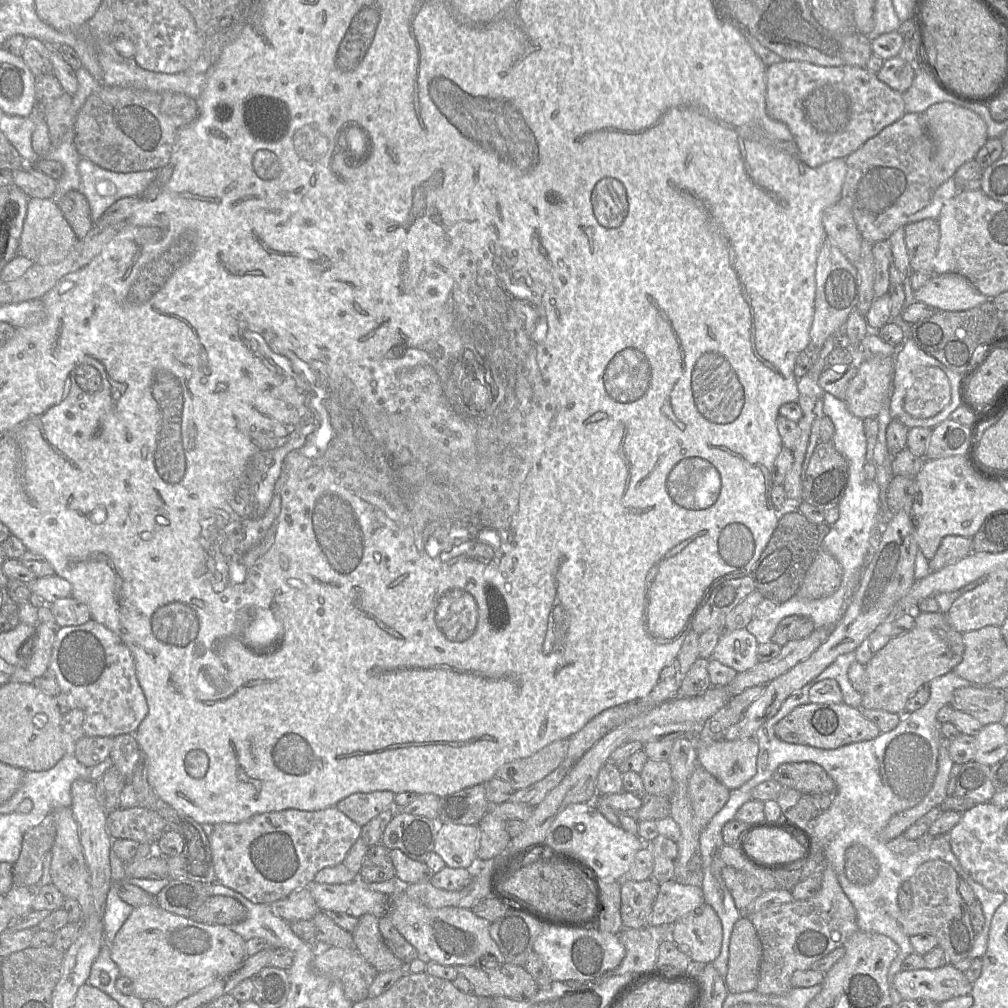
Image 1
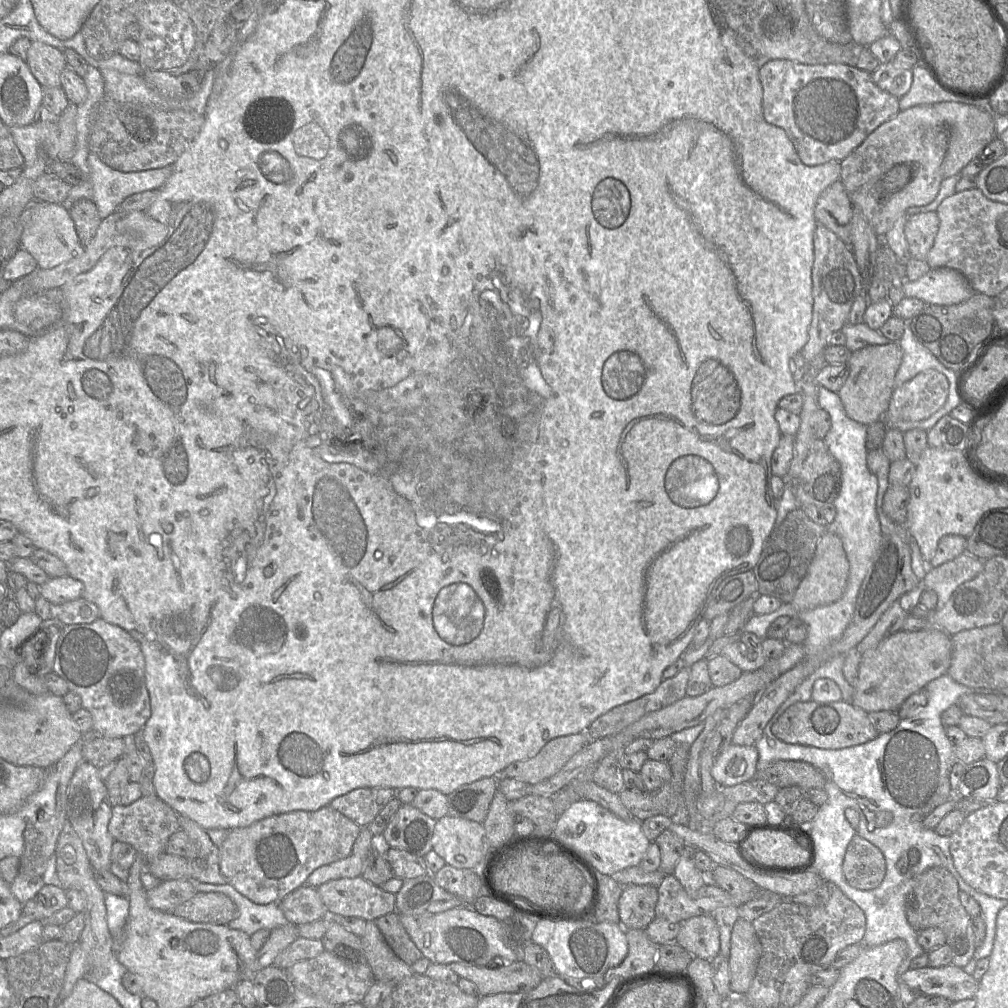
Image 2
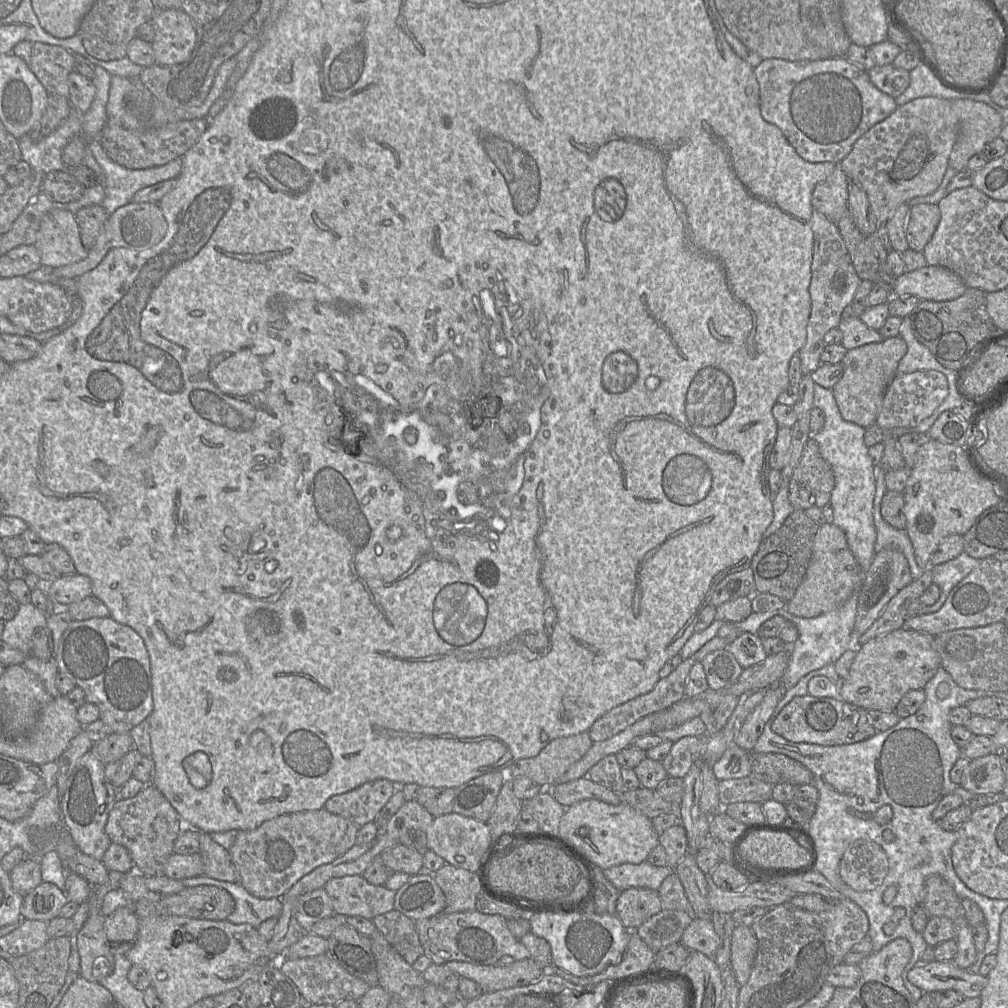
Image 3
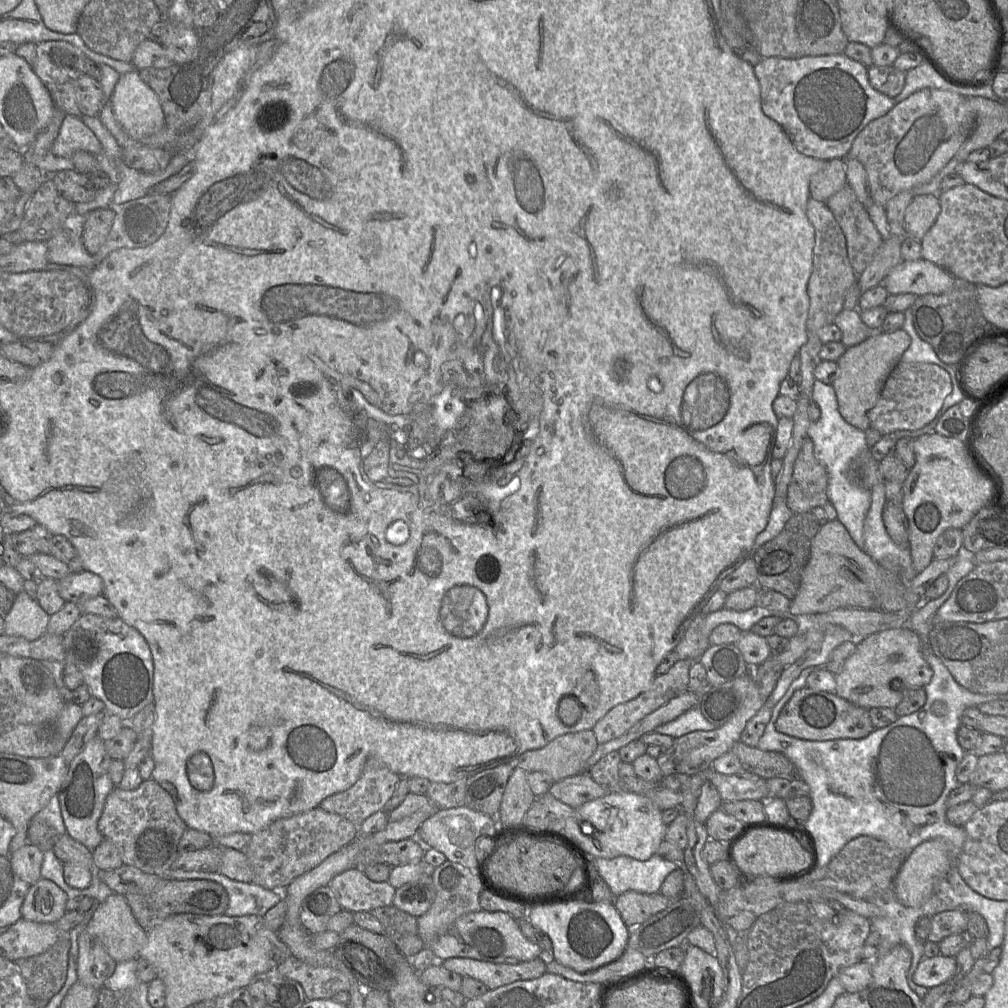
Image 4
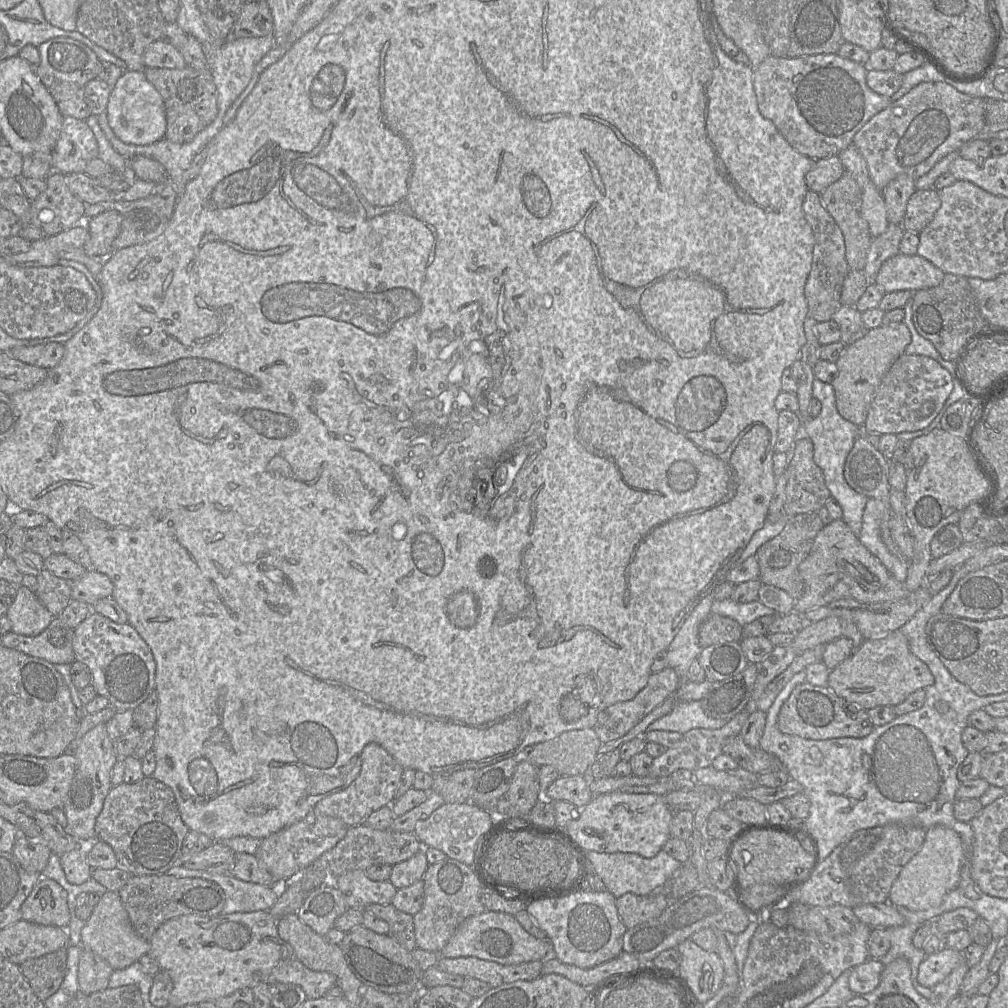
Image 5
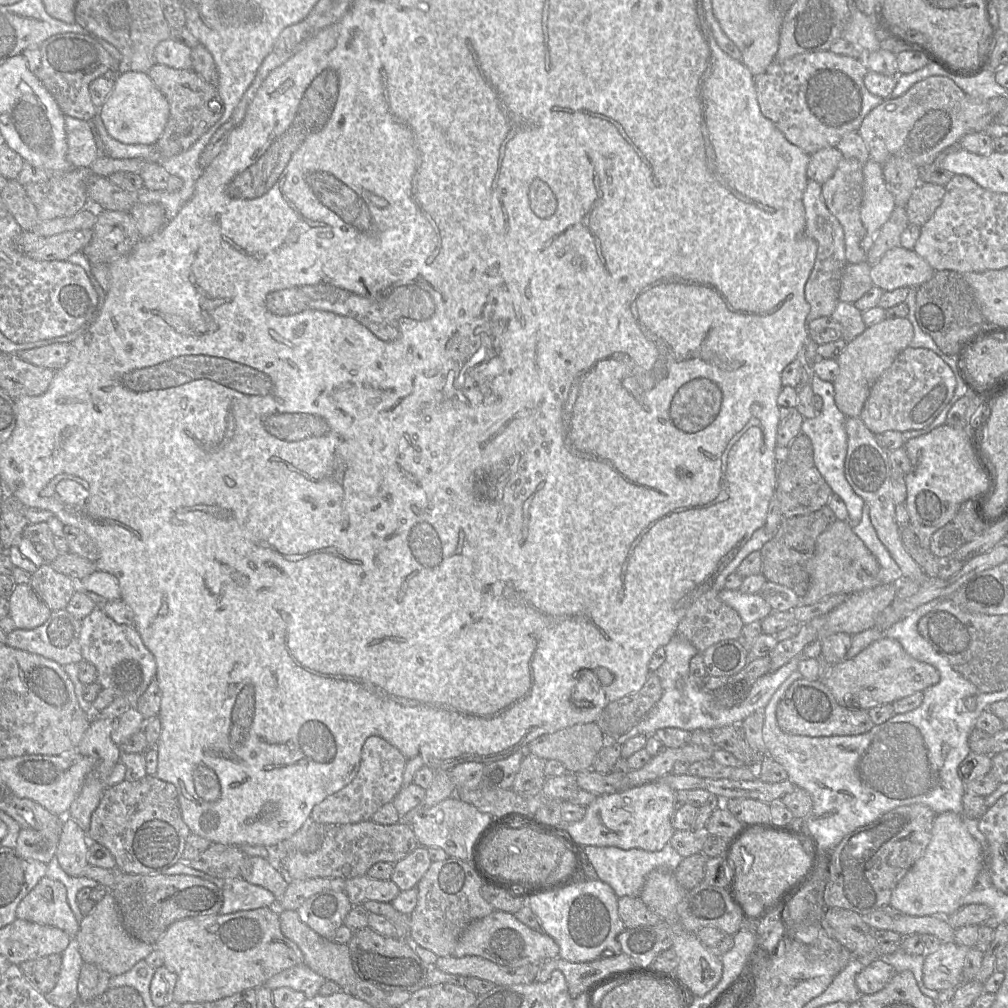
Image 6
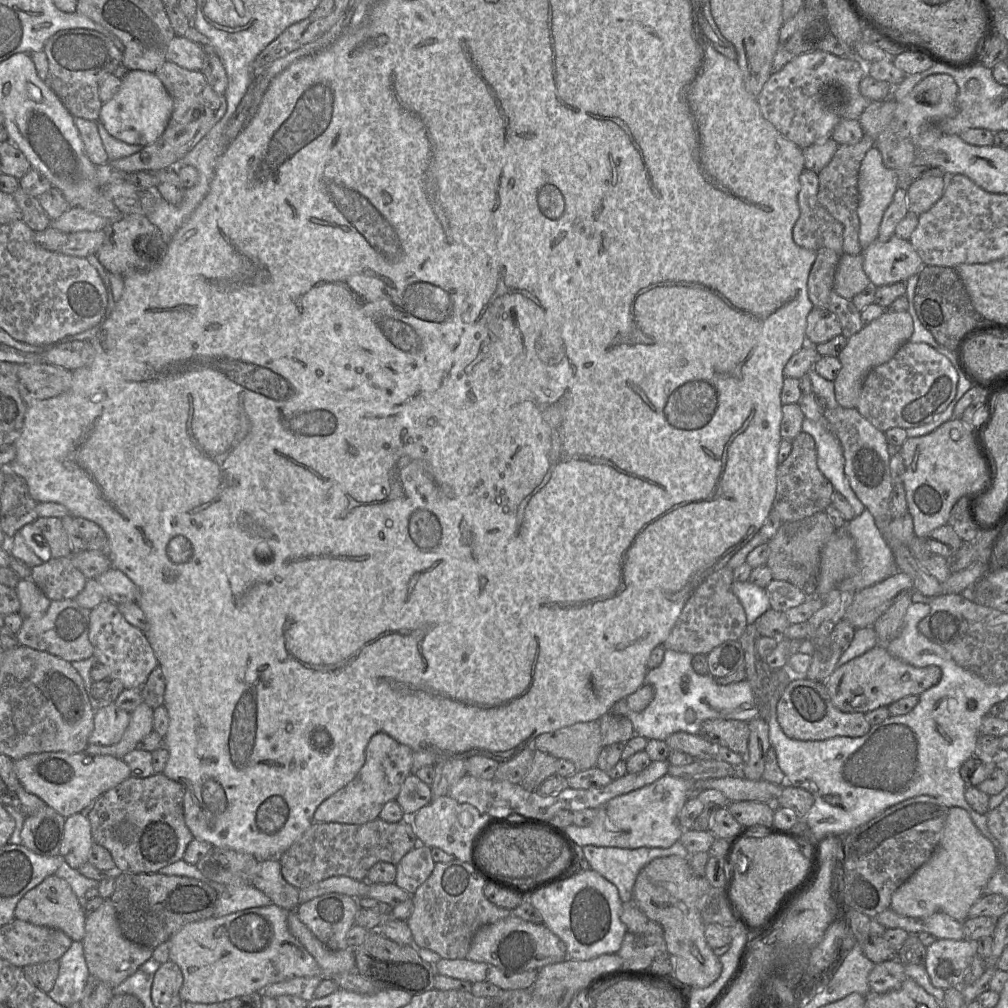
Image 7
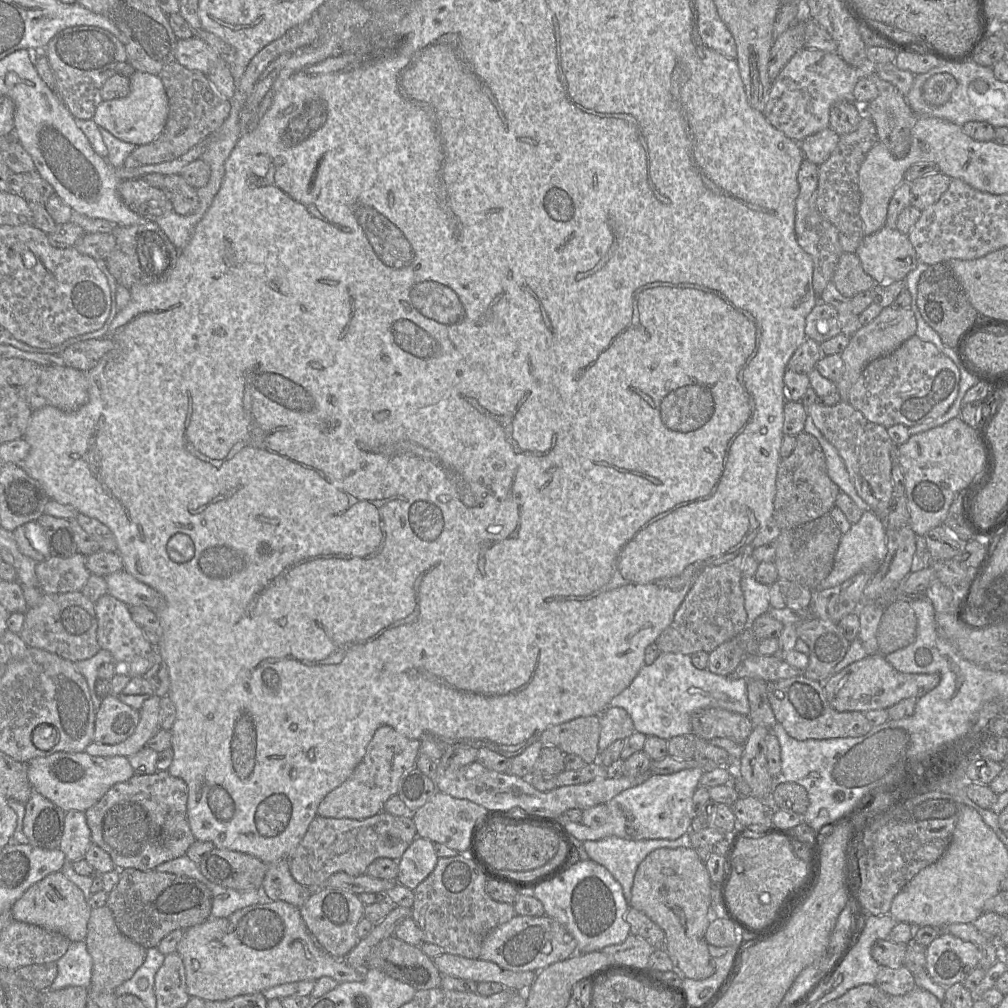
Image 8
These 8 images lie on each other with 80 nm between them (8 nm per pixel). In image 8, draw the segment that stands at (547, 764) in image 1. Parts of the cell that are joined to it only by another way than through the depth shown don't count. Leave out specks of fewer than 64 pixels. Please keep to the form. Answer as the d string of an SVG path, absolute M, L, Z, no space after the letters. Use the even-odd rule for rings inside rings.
M598 715L583 716L546 729L539 737L545 745L552 745L566 754L580 756L586 764L599 756L600 721Z

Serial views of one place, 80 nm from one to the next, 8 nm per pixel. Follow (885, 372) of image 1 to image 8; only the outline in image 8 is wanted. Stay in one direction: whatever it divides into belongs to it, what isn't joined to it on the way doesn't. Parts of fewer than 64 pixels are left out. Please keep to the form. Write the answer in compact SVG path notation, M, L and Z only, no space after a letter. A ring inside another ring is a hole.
M884 307L880 314L867 325L859 328L851 337L848 346L841 353L844 372L836 383L841 401L848 402L848 393L858 380L864 368L873 360L889 355L916 333L916 319L910 307Z

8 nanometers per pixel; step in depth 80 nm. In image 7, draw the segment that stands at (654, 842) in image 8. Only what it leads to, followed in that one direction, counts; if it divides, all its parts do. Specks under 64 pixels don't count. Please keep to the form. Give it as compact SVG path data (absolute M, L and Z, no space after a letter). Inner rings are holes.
M680 841L668 848L635 849L586 845L582 851L592 870L613 883L623 903L633 899L633 887L640 870L655 858L677 855L688 858L689 852Z

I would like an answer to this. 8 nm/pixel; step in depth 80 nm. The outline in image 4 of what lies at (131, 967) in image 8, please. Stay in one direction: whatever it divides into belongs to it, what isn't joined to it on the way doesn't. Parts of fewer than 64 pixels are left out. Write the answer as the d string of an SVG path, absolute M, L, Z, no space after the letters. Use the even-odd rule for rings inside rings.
M118 893L109 895L98 904L85 929L102 943L116 963L136 959L147 942L147 933L133 916L125 896Z

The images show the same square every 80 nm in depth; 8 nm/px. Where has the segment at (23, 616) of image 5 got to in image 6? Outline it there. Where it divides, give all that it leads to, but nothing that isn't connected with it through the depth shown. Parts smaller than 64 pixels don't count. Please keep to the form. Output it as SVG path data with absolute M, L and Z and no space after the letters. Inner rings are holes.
M17 584L9 598L9 615L16 629L32 630L44 624L50 608L37 596L29 584Z

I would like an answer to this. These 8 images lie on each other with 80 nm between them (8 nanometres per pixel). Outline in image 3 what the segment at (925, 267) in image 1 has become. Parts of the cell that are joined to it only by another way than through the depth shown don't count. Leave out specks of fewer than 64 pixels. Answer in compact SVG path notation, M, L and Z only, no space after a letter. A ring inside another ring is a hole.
M920 203L910 207L905 224L905 236L909 248L922 252L932 238L940 221L937 204Z

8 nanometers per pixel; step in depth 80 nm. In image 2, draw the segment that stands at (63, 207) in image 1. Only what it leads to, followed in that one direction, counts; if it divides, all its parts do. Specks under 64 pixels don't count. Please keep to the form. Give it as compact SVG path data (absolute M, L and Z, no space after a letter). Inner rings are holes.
M82 198L74 202L69 208L69 213L84 248L94 237L102 221L97 206L91 199Z

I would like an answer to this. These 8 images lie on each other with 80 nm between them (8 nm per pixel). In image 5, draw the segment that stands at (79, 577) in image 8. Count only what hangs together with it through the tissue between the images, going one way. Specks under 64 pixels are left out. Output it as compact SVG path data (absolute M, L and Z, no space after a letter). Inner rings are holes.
M44 568L36 579L35 595L54 617L58 616L72 600L71 582L53 575Z

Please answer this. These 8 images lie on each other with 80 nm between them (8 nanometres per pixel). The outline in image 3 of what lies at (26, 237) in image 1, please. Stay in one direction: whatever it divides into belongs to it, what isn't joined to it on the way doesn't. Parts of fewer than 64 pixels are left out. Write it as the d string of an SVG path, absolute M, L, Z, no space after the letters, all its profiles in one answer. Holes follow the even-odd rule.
M61 207L42 217L34 246L40 252L41 265L53 268L79 262L88 255L75 215Z

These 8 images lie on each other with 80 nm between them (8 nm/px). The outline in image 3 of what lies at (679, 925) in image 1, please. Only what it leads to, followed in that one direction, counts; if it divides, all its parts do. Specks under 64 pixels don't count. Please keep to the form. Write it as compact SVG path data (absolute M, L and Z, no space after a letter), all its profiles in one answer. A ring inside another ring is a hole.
M693 918L685 929L680 944L689 951L698 951L709 958L714 958L719 945L719 936L710 920Z

